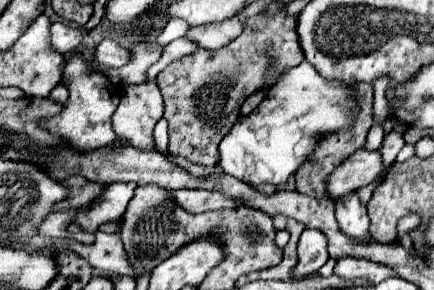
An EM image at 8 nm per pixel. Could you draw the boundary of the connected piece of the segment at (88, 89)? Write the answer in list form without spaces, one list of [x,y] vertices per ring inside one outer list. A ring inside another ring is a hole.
[[[79,53],[67,59],[63,79],[65,79],[65,87],[71,91],[69,101],[65,103],[63,111],[57,117],[45,119],[43,127],[53,131],[55,135],[61,135],[63,139],[67,139],[71,147],[81,151],[93,151],[97,147],[109,145],[117,137],[111,127],[111,115],[119,105],[119,87],[113,85],[101,73],[87,73],[85,59]]]

